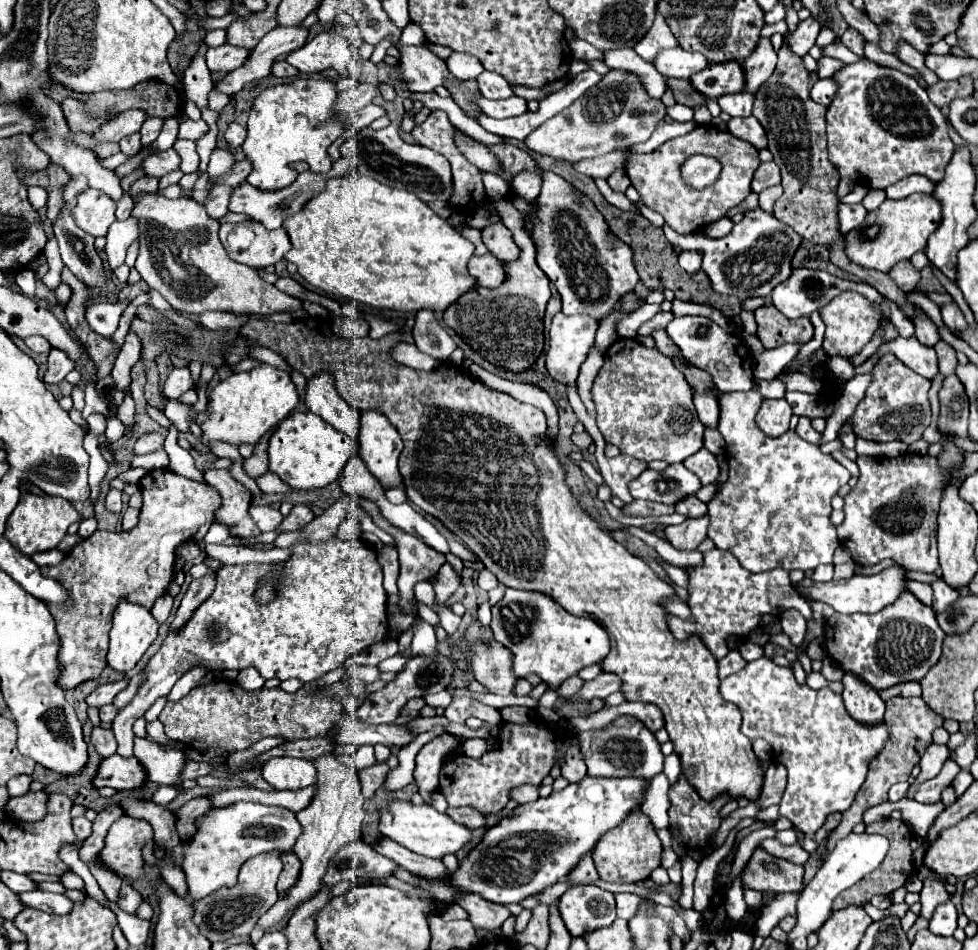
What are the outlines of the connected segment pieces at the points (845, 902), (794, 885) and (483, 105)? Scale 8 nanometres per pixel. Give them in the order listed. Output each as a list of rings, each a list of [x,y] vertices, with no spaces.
[[[882,819],[882,821],[878,821],[878,823],[868,825],[868,827],[866,827],[866,833],[870,833],[870,829],[872,829],[872,833],[882,833],[882,835],[886,835],[886,837],[890,839],[890,851],[888,851],[886,859],[882,861],[882,865],[880,865],[874,873],[866,875],[862,881],[858,881],[858,885],[852,885],[850,889],[842,891],[842,893],[836,897],[834,909],[844,909],[844,907],[848,907],[848,905],[862,905],[864,901],[870,901],[872,895],[876,895],[876,893],[890,895],[892,891],[896,891],[898,887],[902,887],[902,885],[908,881],[908,877],[912,875],[914,865],[912,865],[912,849],[910,849],[910,839],[912,839],[910,827],[908,827],[904,821]]]
[[[754,849],[740,879],[744,889],[756,889],[760,893],[790,893],[802,889],[804,867],[778,857],[770,857],[764,849]]]
[[[516,95],[508,97],[508,99],[498,99],[498,101],[480,97],[478,105],[488,117],[494,117],[494,119],[508,119],[508,117],[516,117],[516,115],[522,115],[528,111],[526,99],[516,97]]]

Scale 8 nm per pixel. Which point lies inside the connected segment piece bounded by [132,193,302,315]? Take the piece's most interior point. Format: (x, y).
(181, 256)

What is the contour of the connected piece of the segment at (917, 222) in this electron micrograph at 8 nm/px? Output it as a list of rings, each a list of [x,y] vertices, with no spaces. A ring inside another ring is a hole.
[[[910,195],[906,199],[886,199],[880,209],[866,215],[864,225],[844,235],[844,249],[850,261],[866,269],[888,273],[896,263],[910,259],[914,253],[924,251],[926,239],[940,223],[940,203],[932,195]]]

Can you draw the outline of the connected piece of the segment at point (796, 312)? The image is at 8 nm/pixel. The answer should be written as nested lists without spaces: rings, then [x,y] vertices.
[[[802,267],[802,269],[792,269],[790,277],[788,277],[782,285],[778,285],[778,289],[774,289],[774,293],[772,293],[772,303],[774,303],[774,307],[776,307],[780,313],[784,313],[784,315],[790,317],[790,319],[810,317],[814,311],[818,311],[818,309],[822,309],[824,305],[828,305],[828,301],[830,301],[832,297],[836,297],[838,293],[842,293],[842,291],[846,291],[846,289],[848,289],[848,291],[858,291],[858,293],[864,295],[866,299],[882,303],[878,291],[876,291],[874,287],[866,285],[866,283],[846,281],[846,279],[834,277],[834,275],[826,273],[826,271],[804,269],[804,267]]]

